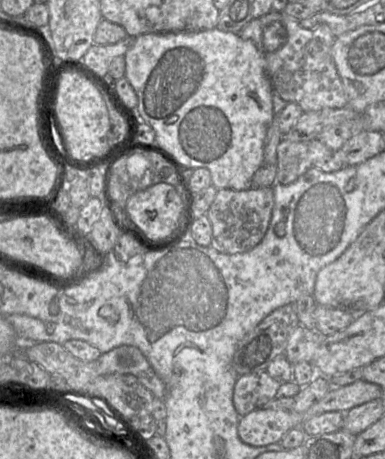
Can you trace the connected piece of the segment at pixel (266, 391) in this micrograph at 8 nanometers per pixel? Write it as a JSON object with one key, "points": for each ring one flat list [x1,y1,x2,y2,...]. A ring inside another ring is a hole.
{"points":[[266,371,238,377,233,392,233,405,240,417,275,399,280,385]]}

